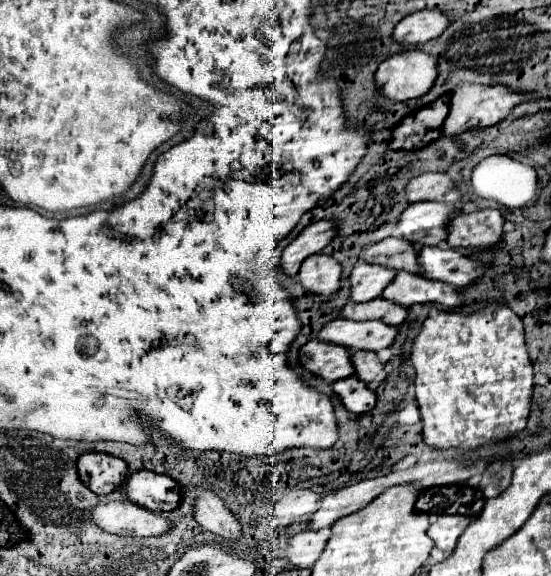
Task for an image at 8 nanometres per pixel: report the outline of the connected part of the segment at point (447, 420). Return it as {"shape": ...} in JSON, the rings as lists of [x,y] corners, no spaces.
{"shape":[[[490,303],[486,309],[480,309],[480,311],[470,313],[470,315],[432,309],[428,319],[422,325],[420,335],[414,341],[414,351],[410,355],[410,361],[412,361],[412,365],[416,369],[416,401],[418,401],[420,415],[422,415],[422,425],[424,425],[424,443],[430,445],[432,449],[458,447],[462,451],[474,451],[478,447],[484,447],[486,443],[496,443],[496,441],[510,439],[512,435],[520,433],[526,427],[526,421],[528,421],[528,415],[530,415],[530,403],[532,403],[532,363],[530,363],[530,357],[528,357],[528,351],[526,351],[526,345],[524,345],[522,321],[506,305]]]}

